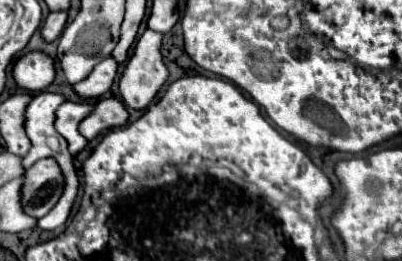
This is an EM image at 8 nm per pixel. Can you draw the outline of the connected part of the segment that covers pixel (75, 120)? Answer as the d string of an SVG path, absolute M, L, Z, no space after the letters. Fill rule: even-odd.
M67 101L57 109L57 119L55 127L57 131L69 141L69 151L71 155L77 155L85 145L85 137L79 133L79 123L95 109L93 103L73 103Z

